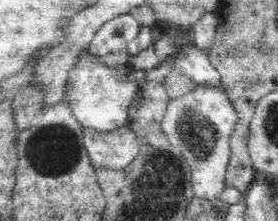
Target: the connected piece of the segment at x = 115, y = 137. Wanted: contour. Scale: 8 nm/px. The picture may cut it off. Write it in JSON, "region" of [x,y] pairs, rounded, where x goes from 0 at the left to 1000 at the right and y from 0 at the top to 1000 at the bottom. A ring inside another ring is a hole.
{"region":[[[464,566],[403,593],[306,579],[302,656],[345,765],[453,765],[496,710],[504,652]]]}

